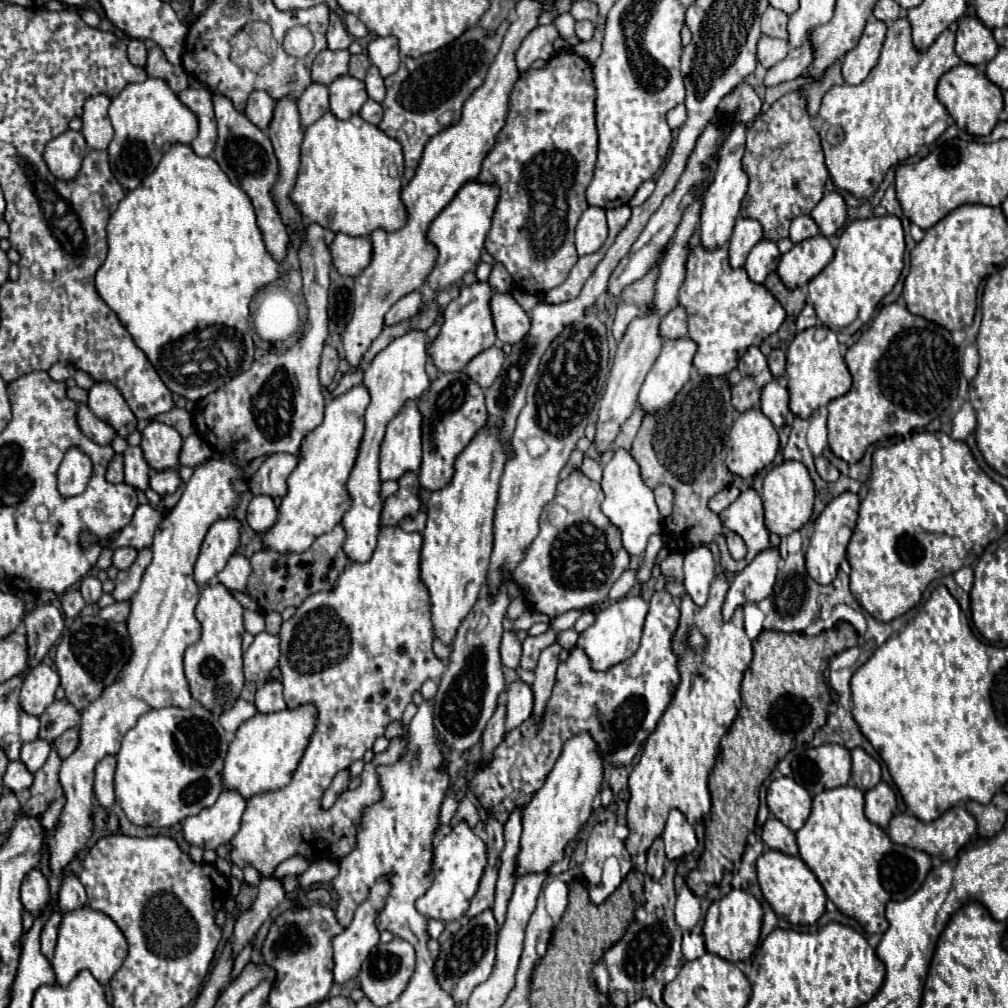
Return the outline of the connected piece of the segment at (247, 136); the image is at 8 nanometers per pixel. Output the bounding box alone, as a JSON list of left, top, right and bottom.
[212,94,290,262]

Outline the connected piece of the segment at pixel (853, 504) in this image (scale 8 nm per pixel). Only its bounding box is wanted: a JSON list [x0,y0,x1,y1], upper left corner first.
[805,492,860,584]

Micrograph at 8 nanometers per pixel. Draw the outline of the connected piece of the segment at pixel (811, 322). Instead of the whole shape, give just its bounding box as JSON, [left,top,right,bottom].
[796,302,818,332]

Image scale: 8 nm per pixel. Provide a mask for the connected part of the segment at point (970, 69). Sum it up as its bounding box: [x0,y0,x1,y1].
[938,62,1004,136]

